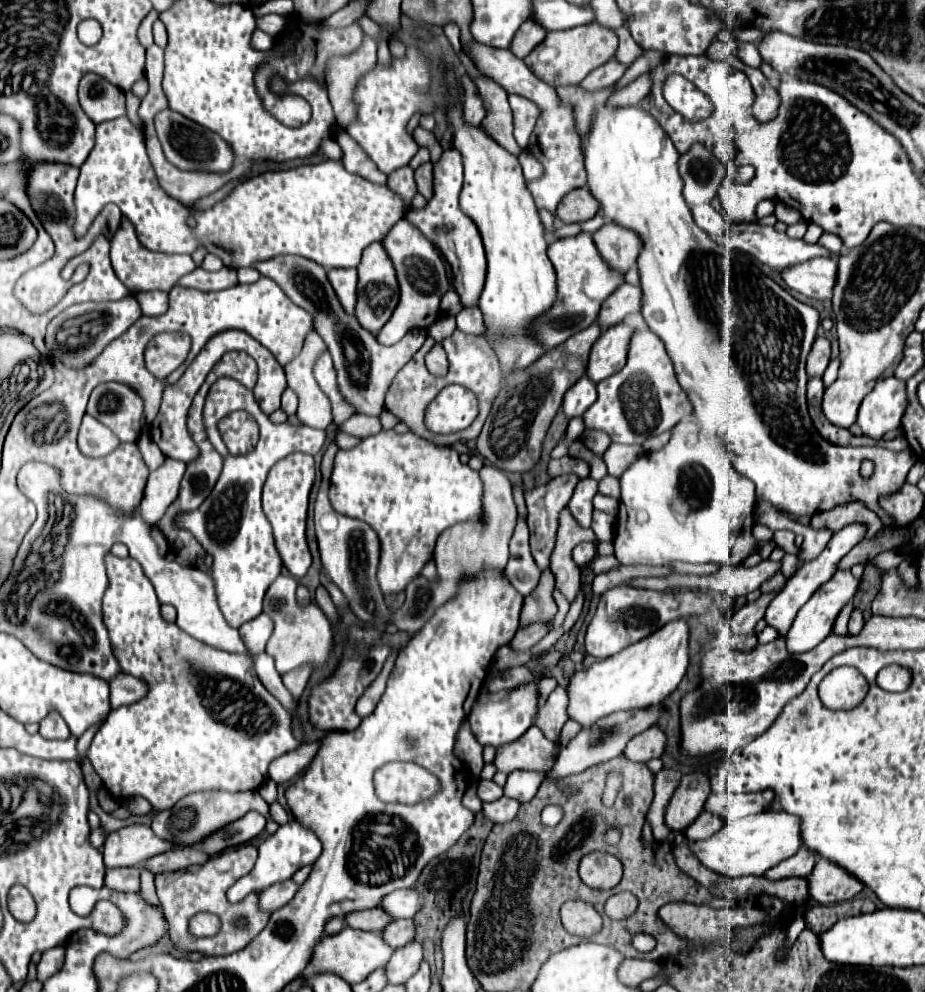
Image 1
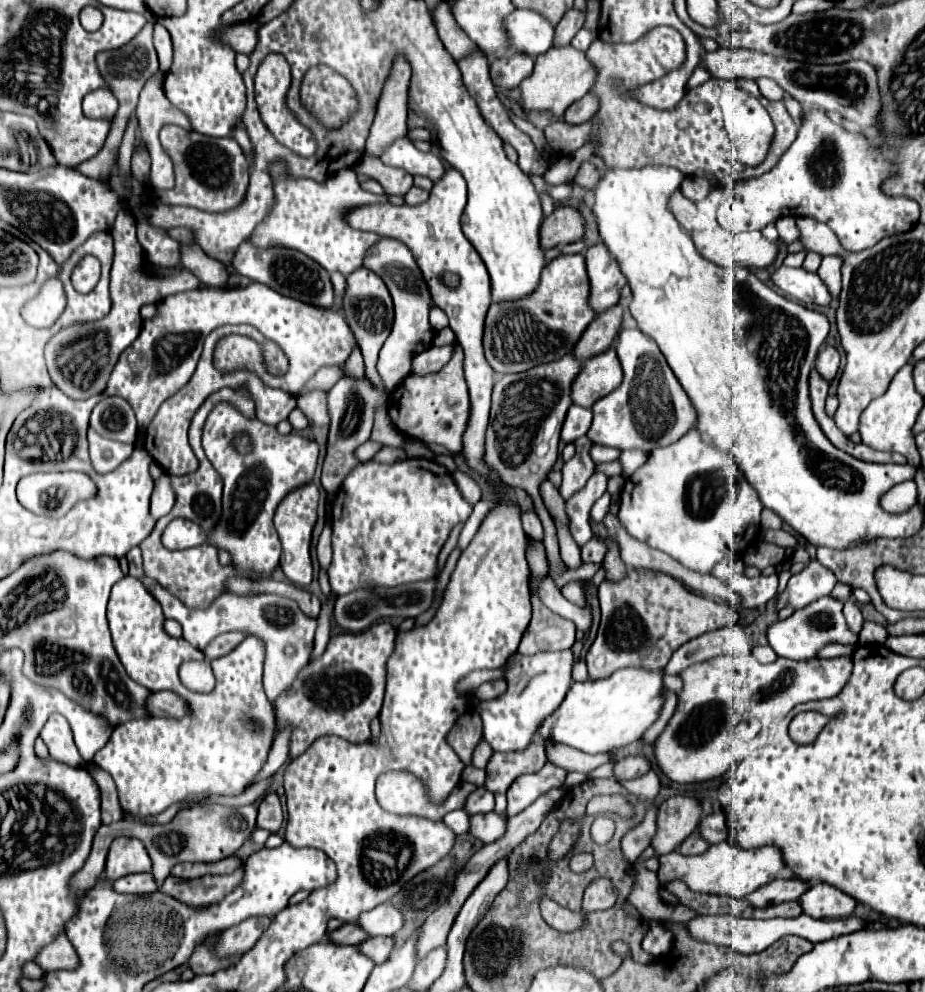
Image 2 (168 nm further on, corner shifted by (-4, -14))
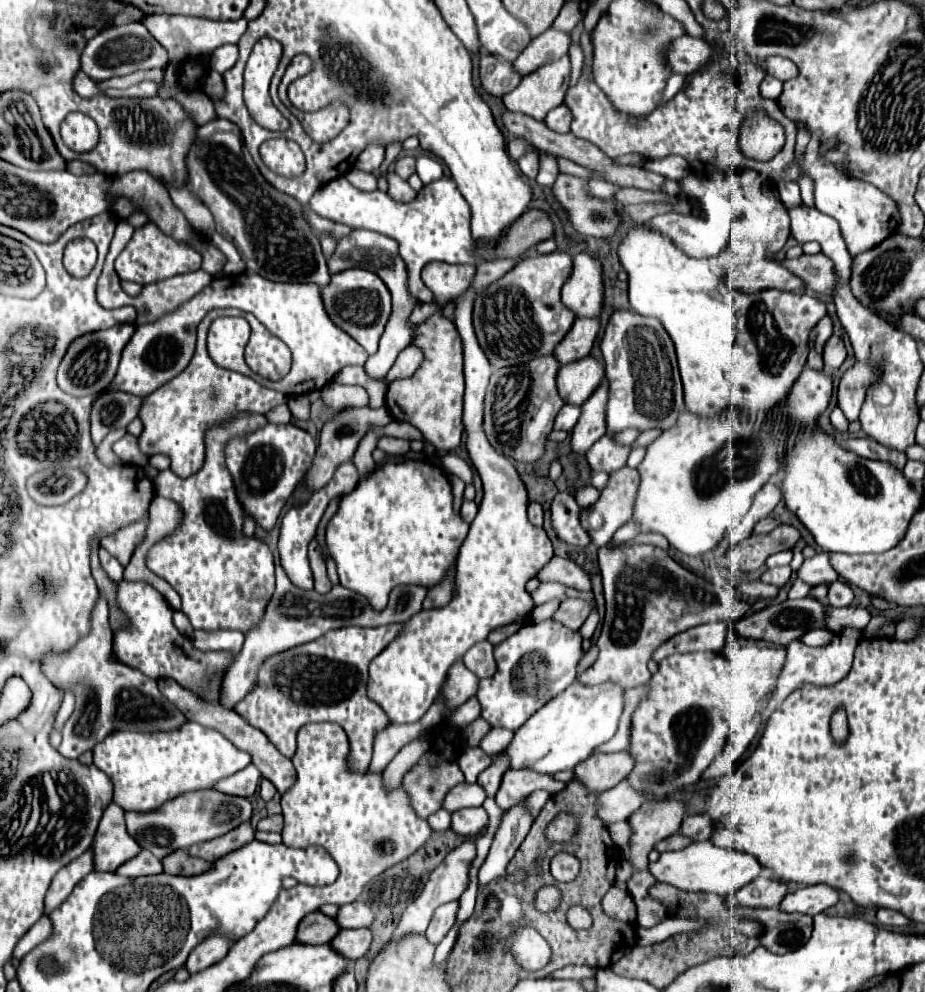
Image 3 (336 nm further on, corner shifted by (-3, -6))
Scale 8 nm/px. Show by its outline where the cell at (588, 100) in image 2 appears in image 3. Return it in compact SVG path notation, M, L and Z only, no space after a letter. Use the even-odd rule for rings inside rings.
M559 105L555 107L553 111L547 113L547 117L543 119L543 123L551 129L551 131L557 131L557 133L569 133L569 123L571 123L571 113L565 105Z

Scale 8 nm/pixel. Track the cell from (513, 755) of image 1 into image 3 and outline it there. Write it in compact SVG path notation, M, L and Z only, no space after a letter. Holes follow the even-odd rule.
M499 755L499 757L493 761L491 767L487 767L485 771L479 773L477 783L485 789L487 797L495 797L495 793L497 793L497 789L499 789L499 785L501 785L503 773L507 771L507 763L509 763L509 761L507 761L503 755Z

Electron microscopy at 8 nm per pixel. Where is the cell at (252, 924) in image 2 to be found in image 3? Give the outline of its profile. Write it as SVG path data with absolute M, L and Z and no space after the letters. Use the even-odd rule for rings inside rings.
M209 937L201 945L197 945L195 951L189 955L189 959L185 963L185 969L191 975L199 973L199 971L219 963L227 955L229 947L231 947L229 939L225 939L225 937Z

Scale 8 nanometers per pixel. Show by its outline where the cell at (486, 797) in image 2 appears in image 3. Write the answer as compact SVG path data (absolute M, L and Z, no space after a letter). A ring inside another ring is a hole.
M459 783L457 787L453 787L445 799L443 799L443 809L447 811L457 811L457 809L465 809L465 807L481 807L485 801L485 791L475 783Z

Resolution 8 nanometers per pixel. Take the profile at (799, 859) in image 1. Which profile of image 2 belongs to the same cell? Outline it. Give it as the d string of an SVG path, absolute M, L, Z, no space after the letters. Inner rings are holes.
M798 877L774 879L774 883L768 883L766 887L760 887L758 891L750 893L746 897L746 901L752 907L766 907L768 903L784 903L790 899L798 899L808 887L810 887L810 883L806 883Z

